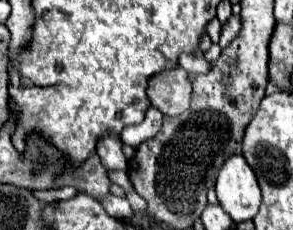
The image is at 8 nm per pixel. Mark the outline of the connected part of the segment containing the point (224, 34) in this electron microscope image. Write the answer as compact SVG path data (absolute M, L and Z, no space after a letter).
M231 16L231 20L227 24L223 24L221 30L221 42L231 42L231 38L235 38L241 30L241 18L239 16Z

